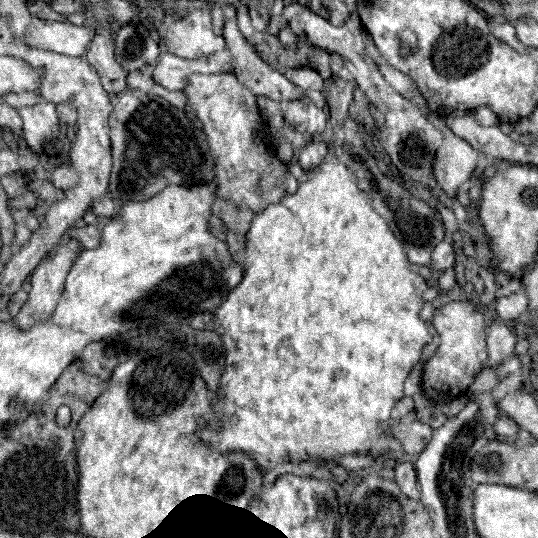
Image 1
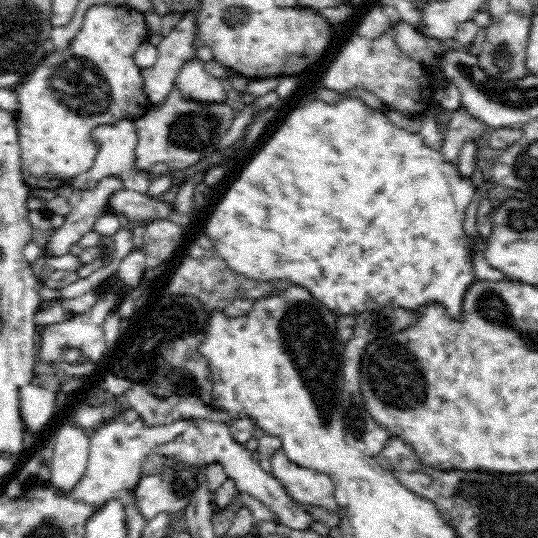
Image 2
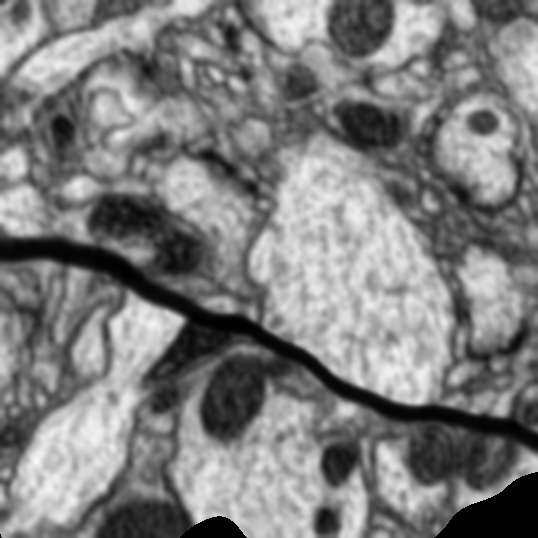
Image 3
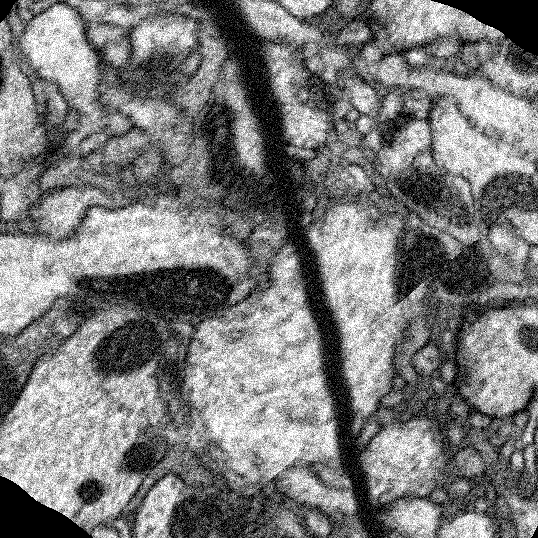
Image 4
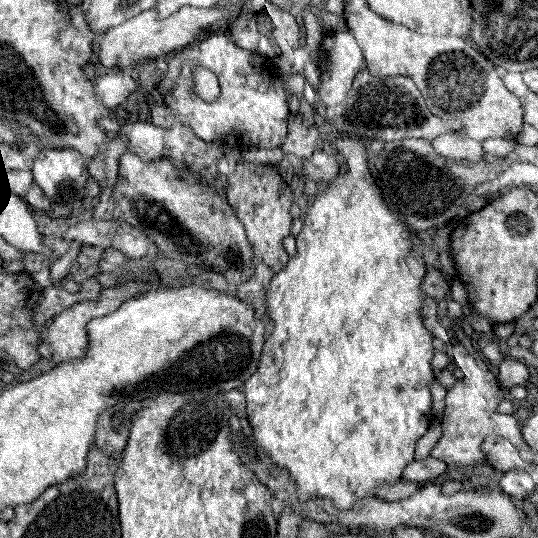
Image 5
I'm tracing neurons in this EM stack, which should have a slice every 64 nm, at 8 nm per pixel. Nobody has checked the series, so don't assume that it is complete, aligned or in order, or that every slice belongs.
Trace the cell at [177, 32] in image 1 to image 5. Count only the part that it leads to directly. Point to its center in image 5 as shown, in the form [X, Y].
[254, 105]

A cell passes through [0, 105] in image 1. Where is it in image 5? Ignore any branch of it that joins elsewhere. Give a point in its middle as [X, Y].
[40, 202]

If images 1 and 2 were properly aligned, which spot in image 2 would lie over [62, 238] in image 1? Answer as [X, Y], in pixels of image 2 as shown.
[270, 472]

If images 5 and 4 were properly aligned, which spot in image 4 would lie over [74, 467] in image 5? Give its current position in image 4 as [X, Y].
[4, 330]

